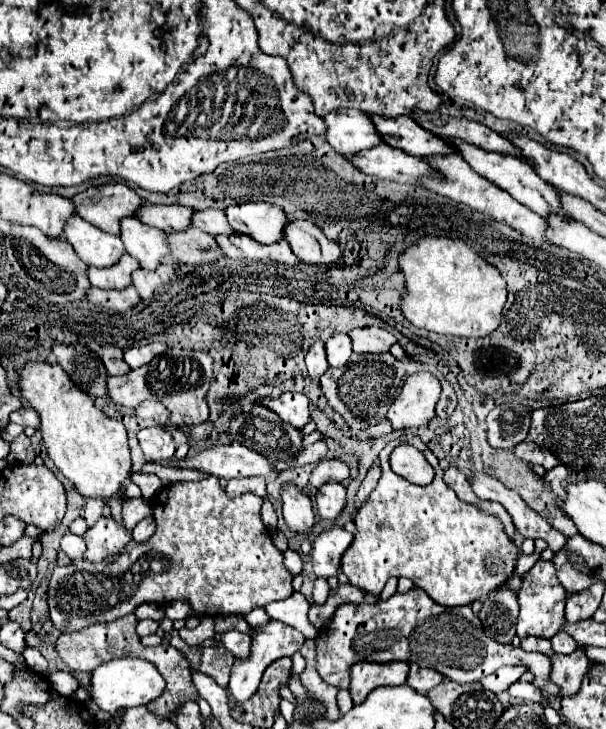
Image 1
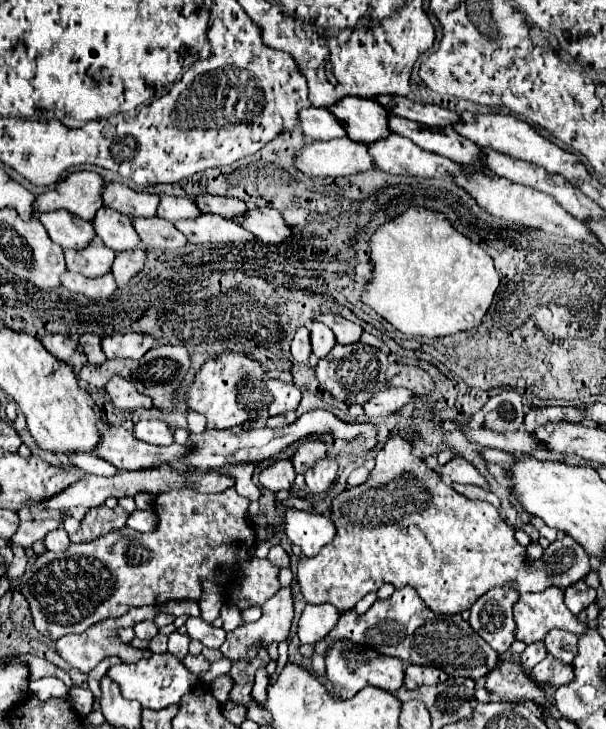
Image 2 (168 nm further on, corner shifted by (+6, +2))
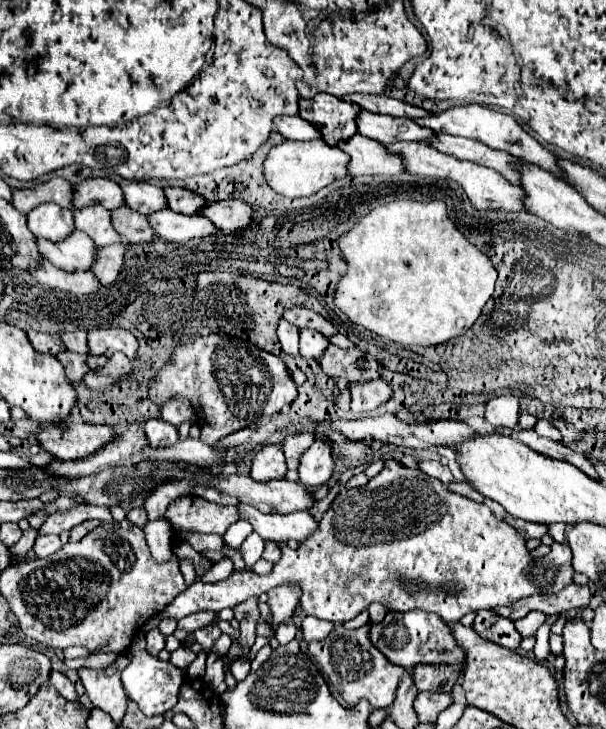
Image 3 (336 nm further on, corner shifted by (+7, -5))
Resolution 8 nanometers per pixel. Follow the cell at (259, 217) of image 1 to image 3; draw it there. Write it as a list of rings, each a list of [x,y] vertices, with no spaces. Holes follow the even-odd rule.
[[[167,187],[165,195],[169,199],[169,209],[173,209],[175,213],[195,215],[207,207],[207,201],[201,195],[187,191],[187,189],[181,189],[181,187]]]

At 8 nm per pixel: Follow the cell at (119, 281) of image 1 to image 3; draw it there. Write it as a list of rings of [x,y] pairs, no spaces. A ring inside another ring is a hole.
[[[77,229],[63,243],[49,243],[45,239],[37,239],[37,243],[45,259],[63,271],[91,271],[97,259],[97,245]]]

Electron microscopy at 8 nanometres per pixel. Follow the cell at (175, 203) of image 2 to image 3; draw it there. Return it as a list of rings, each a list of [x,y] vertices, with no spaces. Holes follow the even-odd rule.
[[[135,181],[135,183],[123,183],[125,201],[131,209],[139,211],[141,215],[151,215],[157,211],[167,209],[167,197],[161,187],[155,187],[147,181]]]

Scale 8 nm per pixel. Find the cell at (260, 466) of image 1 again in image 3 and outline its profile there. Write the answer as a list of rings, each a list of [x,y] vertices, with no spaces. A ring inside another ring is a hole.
[[[69,421],[69,427],[65,427],[65,431],[57,431],[57,427],[41,427],[35,435],[39,439],[39,445],[53,453],[57,459],[73,461],[85,459],[109,445],[117,437],[117,431],[109,425]]]

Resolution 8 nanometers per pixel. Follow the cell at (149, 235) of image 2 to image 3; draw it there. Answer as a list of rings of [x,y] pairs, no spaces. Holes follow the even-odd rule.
[[[119,207],[113,211],[113,227],[121,235],[123,245],[139,245],[139,243],[151,243],[157,239],[157,233],[149,225],[147,217],[133,211],[131,207]]]

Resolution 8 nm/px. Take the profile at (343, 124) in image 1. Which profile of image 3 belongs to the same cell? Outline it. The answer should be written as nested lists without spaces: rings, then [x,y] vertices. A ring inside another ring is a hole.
[[[277,117],[275,119],[275,129],[285,137],[293,141],[315,141],[321,139],[321,133],[317,127],[313,127],[309,121],[297,117]]]

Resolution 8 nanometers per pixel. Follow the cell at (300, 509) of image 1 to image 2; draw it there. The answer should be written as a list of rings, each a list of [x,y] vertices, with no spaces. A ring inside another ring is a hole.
[[[278,458],[260,472],[260,484],[270,492],[290,490],[294,486],[294,476],[296,472],[292,462],[286,458]]]

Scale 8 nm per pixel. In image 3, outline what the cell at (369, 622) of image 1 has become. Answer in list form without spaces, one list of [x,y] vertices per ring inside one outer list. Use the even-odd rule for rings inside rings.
[[[413,609],[407,613],[389,611],[381,623],[373,623],[369,629],[371,643],[393,663],[405,669],[415,665],[457,665],[461,667],[459,681],[455,685],[455,693],[461,693],[463,687],[463,671],[465,671],[465,651],[455,641],[453,631],[439,615],[429,615],[427,611]]]

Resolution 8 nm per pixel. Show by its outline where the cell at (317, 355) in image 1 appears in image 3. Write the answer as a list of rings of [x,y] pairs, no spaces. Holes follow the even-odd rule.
[[[281,319],[279,327],[277,327],[277,335],[279,335],[283,351],[287,355],[299,355],[299,329],[297,327],[293,327],[291,323]]]

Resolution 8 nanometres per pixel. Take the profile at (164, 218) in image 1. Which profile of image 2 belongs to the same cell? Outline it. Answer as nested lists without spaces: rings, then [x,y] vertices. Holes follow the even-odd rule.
[[[106,182],[102,188],[102,202],[130,218],[134,216],[156,216],[158,196],[148,192],[136,192],[120,182]]]

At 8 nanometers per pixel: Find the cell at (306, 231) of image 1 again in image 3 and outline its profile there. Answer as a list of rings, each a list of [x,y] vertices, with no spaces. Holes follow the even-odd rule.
[[[227,199],[219,203],[209,203],[205,211],[201,211],[219,231],[237,233],[249,229],[253,221],[253,209],[241,199]]]

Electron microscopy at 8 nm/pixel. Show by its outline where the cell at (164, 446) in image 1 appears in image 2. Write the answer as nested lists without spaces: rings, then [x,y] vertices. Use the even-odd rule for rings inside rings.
[[[156,418],[150,420],[140,420],[134,428],[134,434],[138,440],[144,440],[148,444],[156,444],[156,446],[170,446],[174,442],[172,438],[172,428]]]

